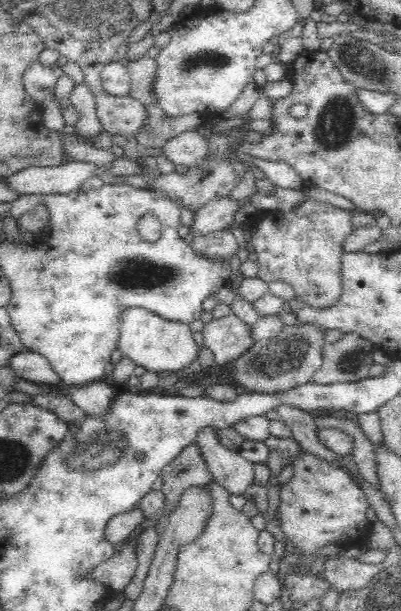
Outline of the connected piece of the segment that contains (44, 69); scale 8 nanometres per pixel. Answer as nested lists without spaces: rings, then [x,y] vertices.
[[[34,62],[23,75],[23,85],[25,91],[36,103],[45,104],[54,99],[54,90],[57,78],[54,75],[54,68]]]

